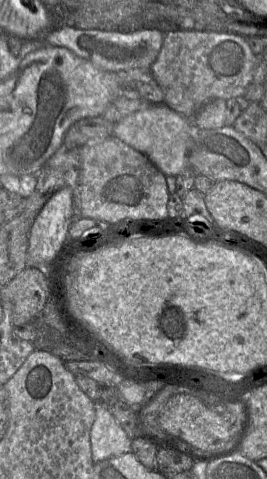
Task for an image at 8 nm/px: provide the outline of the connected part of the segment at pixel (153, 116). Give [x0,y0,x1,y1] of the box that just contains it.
[113,104,193,176]

